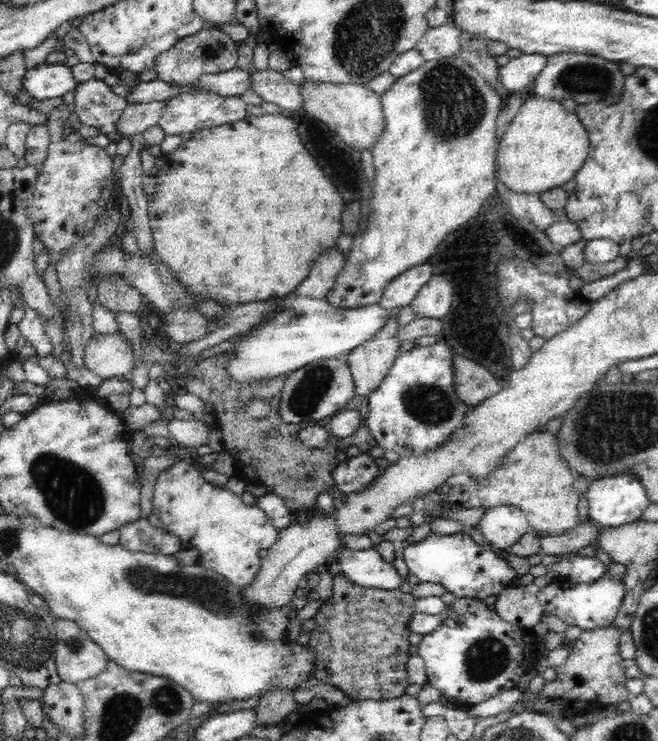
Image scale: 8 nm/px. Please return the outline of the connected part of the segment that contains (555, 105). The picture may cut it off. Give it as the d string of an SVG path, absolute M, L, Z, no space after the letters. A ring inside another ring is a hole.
M534 96L522 103L506 133L497 142L495 175L503 190L522 194L540 194L552 188L562 187L565 182L575 178L588 158L588 152L589 133L585 131L574 110L569 111L558 100Z

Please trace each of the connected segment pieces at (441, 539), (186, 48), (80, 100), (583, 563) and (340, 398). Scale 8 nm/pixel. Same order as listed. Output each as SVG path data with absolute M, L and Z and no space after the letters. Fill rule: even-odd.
M430 533L421 542L407 545L403 548L403 559L408 566L409 572L415 574L419 578L419 582L435 582L444 586L445 590L455 594L456 598L474 598L483 600L492 594L500 594L506 587L510 587L519 579L518 574L510 564L502 557L499 557L497 552L486 543L484 546L473 540L468 534L457 533L448 536L439 536L438 534Z
M203 29L173 45L159 56L155 70L158 80L181 86L192 86L204 74L224 73L237 68L238 42L218 29Z
M94 78L79 83L75 88L73 103L80 123L96 128L112 142L117 143L123 139L119 120L128 104L104 80Z
M541 555L541 563L546 570L557 572L576 584L594 582L602 578L608 570L608 565L598 560L596 556L572 555Z
M346 357L315 360L287 375L279 413L288 424L311 424L343 411L355 395L354 379Z

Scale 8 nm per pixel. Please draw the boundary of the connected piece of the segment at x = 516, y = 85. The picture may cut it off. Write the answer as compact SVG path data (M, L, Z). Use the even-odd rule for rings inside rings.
M523 54L516 59L510 59L508 64L499 66L498 78L500 84L508 93L522 91L534 82L536 77L546 68L548 58L540 54Z

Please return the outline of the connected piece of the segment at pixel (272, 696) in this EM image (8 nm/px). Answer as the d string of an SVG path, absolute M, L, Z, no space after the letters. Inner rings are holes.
M276 690L264 695L254 708L258 725L279 723L284 717L298 710L299 706L294 701L294 695L285 692L285 690Z

